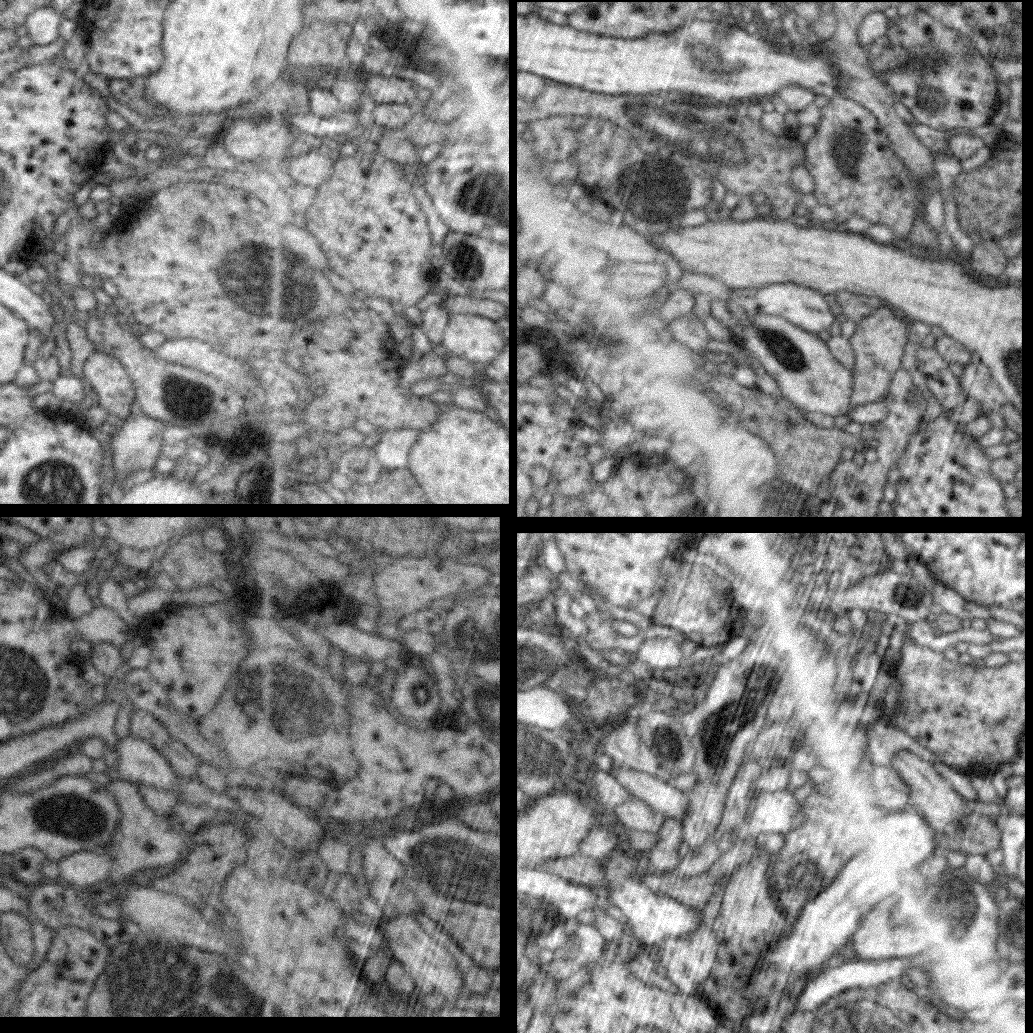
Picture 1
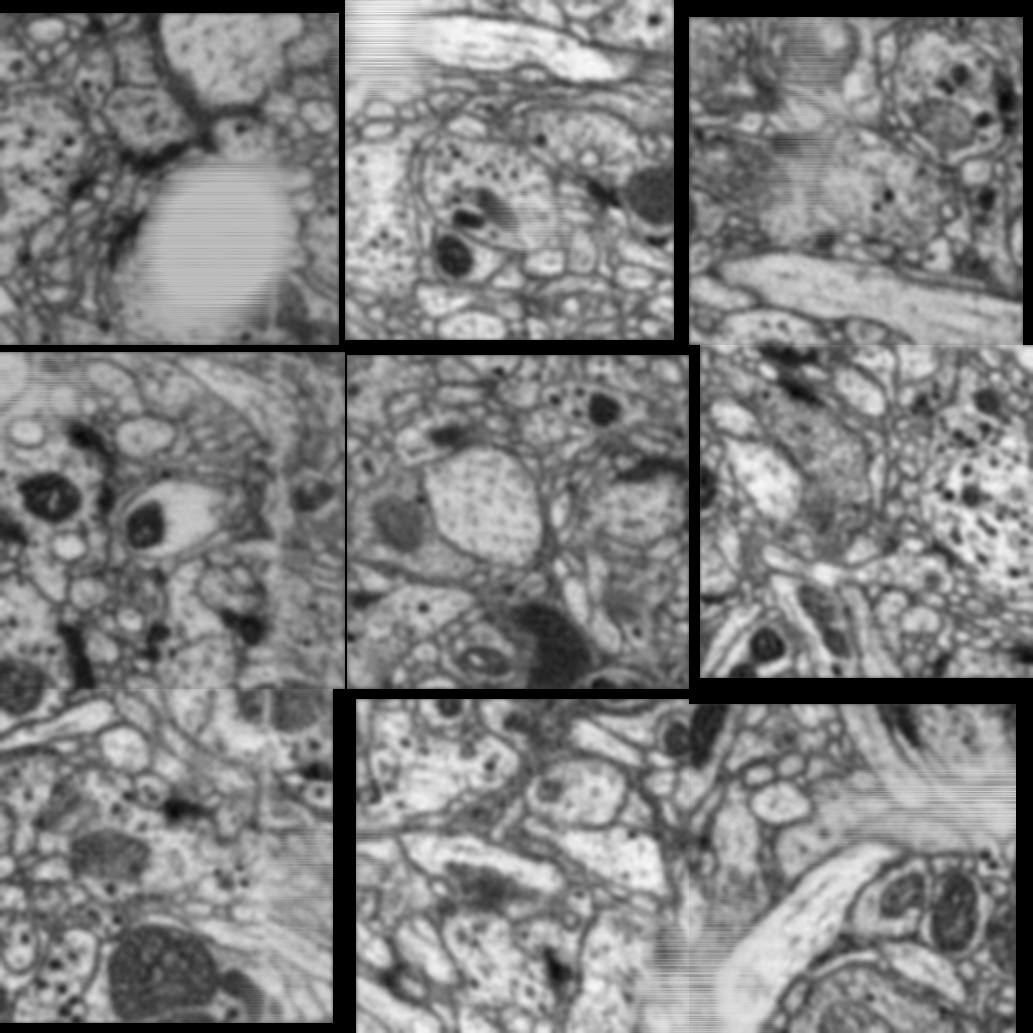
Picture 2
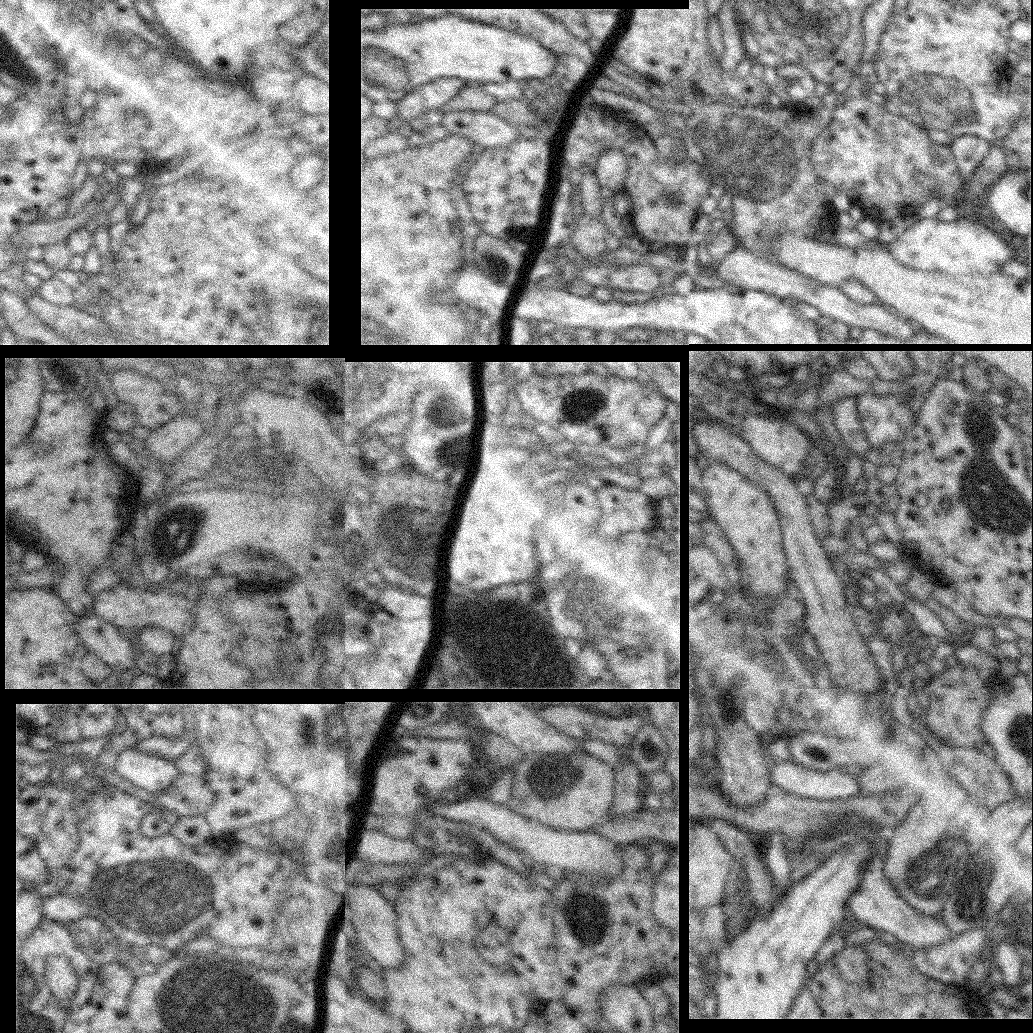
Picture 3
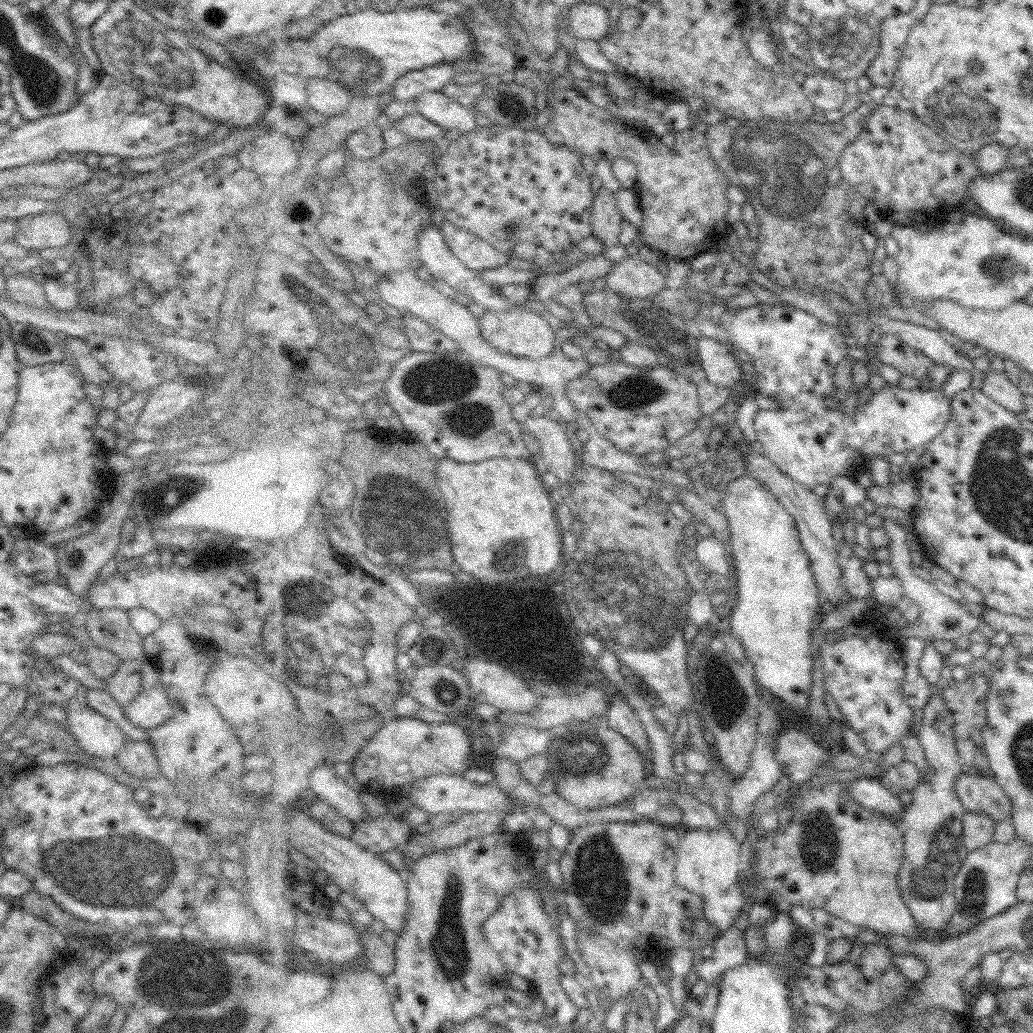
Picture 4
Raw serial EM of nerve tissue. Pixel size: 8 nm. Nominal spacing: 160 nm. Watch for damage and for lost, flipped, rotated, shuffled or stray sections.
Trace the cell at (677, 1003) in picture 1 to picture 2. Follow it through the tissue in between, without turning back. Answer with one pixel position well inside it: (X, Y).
(627, 954)

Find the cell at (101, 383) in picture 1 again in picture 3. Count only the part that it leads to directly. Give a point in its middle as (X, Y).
(155, 405)

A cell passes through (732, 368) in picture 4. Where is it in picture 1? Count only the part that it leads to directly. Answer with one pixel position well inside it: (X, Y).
(689, 329)

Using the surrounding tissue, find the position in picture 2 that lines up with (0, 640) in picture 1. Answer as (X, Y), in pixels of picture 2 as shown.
(12, 653)

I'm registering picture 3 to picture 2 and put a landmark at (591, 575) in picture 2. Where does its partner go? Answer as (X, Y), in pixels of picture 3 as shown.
(575, 584)

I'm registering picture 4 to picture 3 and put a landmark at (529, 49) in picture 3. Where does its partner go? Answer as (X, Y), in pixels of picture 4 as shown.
(500, 42)

